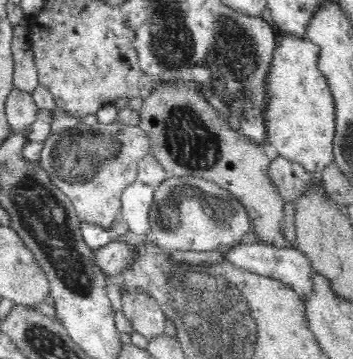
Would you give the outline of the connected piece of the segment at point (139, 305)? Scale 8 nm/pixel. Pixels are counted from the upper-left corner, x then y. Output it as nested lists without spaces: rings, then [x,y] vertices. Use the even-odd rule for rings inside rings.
[[[144,293],[122,294],[122,312],[129,320],[132,333],[151,341],[161,337],[167,327],[166,315],[159,304]]]

